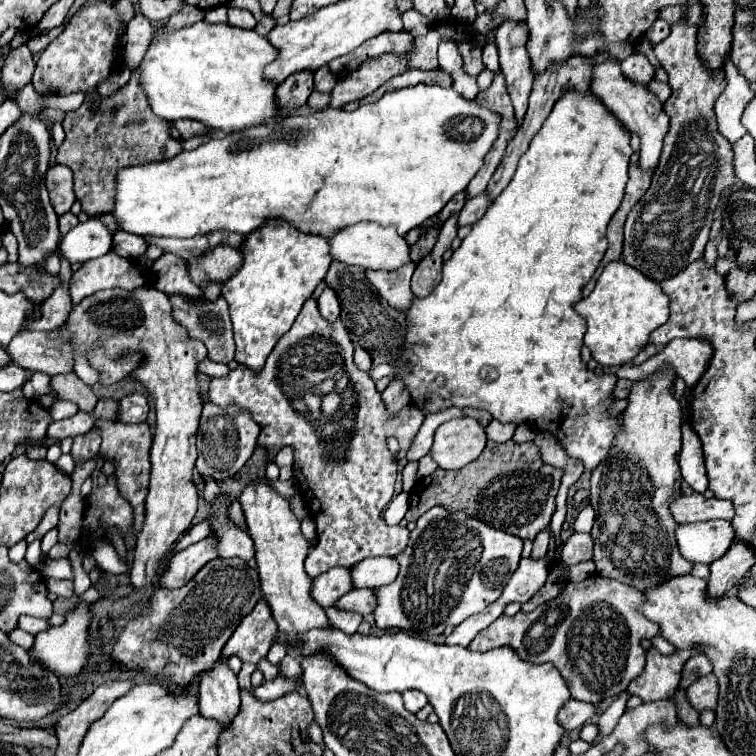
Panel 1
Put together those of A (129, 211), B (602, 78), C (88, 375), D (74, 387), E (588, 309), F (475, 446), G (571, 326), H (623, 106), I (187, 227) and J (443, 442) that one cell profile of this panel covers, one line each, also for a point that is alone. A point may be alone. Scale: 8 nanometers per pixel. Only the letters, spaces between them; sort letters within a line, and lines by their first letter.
A I
B H
C
D
E
F J
G

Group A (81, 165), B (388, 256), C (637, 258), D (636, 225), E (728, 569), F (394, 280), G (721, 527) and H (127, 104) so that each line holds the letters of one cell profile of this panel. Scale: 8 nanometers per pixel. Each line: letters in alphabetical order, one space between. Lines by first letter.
A H
B
C D
E
F
G

